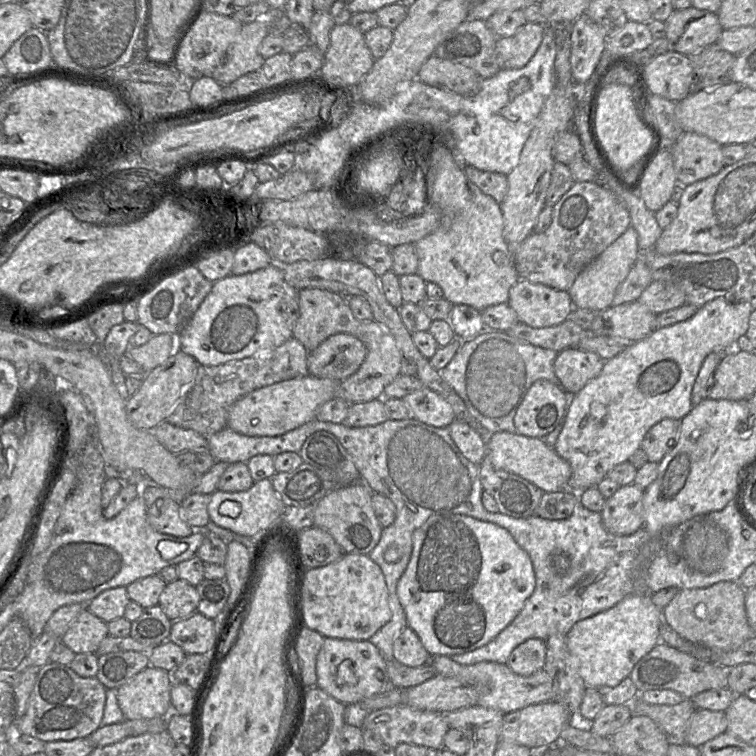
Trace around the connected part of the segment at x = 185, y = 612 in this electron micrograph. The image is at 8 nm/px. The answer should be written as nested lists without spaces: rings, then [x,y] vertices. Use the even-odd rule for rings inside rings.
[[[177,579],[167,583],[159,598],[159,606],[172,621],[189,617],[197,611],[199,595],[196,586]]]

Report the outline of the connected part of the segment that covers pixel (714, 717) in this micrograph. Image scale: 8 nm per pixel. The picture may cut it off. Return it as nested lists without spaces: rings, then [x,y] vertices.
[[[696,709],[686,728],[686,744],[699,747],[727,731],[725,712]]]

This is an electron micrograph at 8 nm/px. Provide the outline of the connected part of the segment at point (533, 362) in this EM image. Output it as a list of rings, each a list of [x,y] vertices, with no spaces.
[[[485,329],[473,338],[463,340],[461,347],[452,360],[440,371],[442,378],[455,390],[463,399],[470,414],[491,434],[496,432],[517,433],[514,426],[516,411],[524,399],[531,385],[544,379],[559,386],[566,395],[566,411],[570,406],[574,395],[568,392],[562,385],[554,372],[554,361],[558,352],[534,346],[528,342],[514,338],[505,331]]]

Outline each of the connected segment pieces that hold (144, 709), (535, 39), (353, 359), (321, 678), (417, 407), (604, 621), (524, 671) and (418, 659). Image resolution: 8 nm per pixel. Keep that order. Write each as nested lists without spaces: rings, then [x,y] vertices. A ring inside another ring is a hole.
[[[149,665],[117,689],[126,720],[167,717],[171,710],[172,674]]]
[[[526,22],[510,36],[498,37],[496,56],[501,68],[523,67],[538,49],[545,25]]]
[[[334,334],[309,353],[308,371],[318,378],[342,381],[359,369],[366,355],[366,346],[357,337]]]
[[[326,637],[316,658],[317,685],[343,704],[353,704],[385,692],[391,685],[386,660],[369,640]]]
[[[427,387],[402,398],[412,413],[412,418],[434,427],[448,427],[456,420],[452,406]]]
[[[646,593],[628,595],[612,608],[576,622],[566,634],[567,647],[587,687],[598,689],[618,685],[630,675],[636,663],[660,642],[663,610],[652,602],[651,596]]]
[[[530,638],[514,648],[506,665],[516,674],[528,676],[544,669],[546,641]]]
[[[406,626],[394,642],[393,659],[405,666],[419,667],[431,658],[417,634]]]

